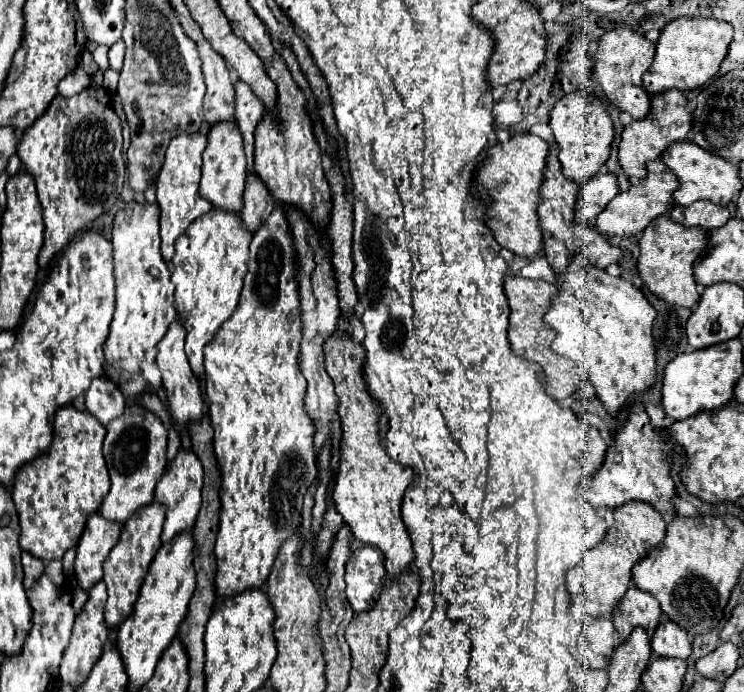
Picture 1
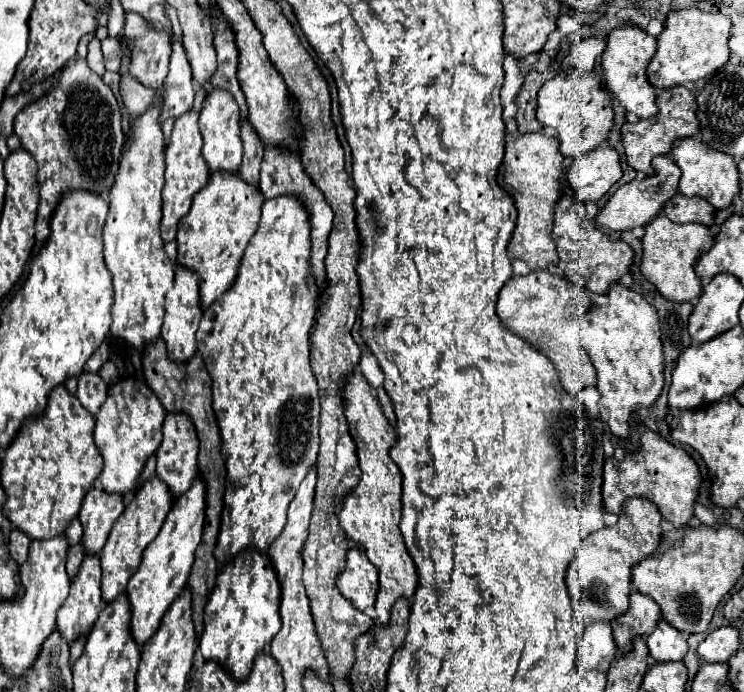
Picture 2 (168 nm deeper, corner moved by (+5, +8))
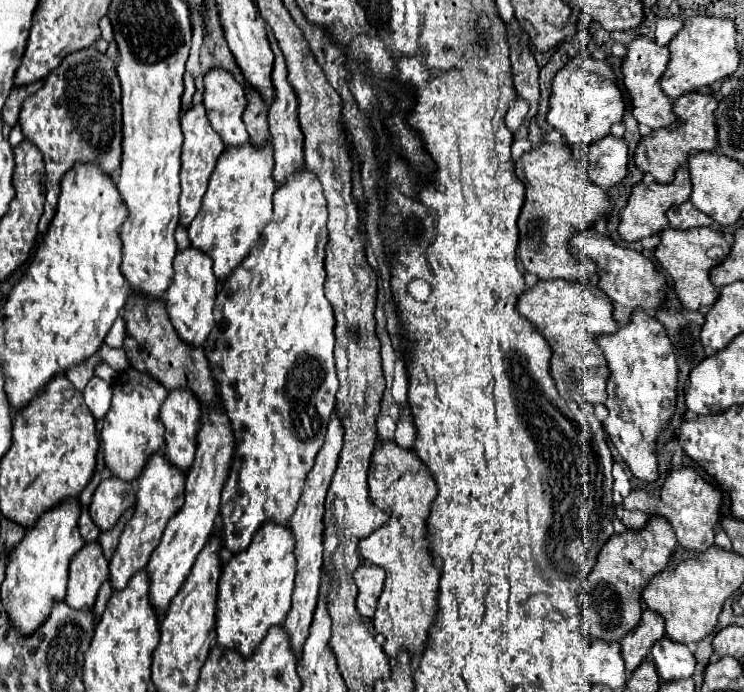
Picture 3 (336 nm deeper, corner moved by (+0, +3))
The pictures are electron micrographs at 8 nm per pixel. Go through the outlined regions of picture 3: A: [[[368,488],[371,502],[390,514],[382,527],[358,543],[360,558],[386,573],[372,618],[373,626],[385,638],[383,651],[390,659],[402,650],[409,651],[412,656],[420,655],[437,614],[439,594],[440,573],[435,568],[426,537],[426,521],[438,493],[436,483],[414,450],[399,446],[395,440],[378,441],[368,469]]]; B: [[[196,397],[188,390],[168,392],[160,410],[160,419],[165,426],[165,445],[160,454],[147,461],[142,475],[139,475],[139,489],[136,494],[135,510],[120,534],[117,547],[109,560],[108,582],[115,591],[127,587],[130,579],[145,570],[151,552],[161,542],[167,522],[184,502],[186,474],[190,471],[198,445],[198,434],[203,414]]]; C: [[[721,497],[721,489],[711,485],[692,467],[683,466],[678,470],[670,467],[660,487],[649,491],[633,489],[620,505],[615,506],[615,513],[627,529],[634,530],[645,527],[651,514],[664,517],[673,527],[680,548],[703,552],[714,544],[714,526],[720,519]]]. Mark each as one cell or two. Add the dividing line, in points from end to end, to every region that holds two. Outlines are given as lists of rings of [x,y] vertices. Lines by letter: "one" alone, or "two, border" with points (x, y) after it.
A: one
B: two, border (161, 452), (170, 464), (185, 474)
C: one

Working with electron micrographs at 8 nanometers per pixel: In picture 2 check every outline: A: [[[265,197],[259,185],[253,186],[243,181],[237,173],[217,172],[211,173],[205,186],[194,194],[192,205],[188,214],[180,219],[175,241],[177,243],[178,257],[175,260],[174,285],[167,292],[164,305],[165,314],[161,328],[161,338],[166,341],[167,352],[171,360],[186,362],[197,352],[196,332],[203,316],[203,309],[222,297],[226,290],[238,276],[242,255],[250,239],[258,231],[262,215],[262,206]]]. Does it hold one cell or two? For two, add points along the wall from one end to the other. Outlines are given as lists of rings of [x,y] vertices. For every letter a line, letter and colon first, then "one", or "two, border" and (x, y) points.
A: two, border (175, 263), (177, 262), (185, 268), (191, 269), (197, 275), (198, 303), (203, 308)

